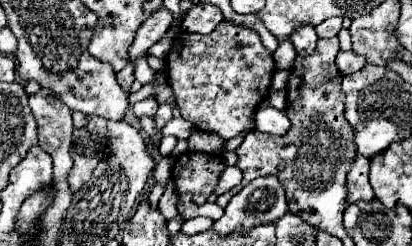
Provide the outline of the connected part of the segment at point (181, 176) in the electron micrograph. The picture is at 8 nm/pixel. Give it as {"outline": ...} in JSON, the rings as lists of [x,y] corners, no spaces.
{"outline":[[[188,150],[174,162],[172,180],[178,194],[192,192],[192,200],[196,204],[204,204],[214,192],[224,168],[226,164],[222,156]]]}

